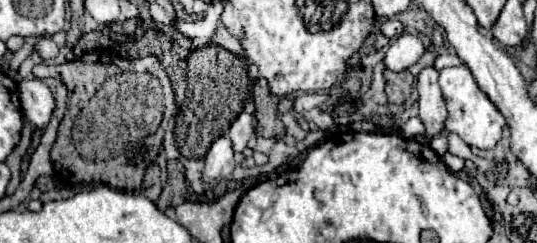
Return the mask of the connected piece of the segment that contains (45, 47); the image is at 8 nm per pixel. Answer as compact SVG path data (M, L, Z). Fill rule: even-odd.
M40 36L36 42L36 52L42 58L54 58L58 54L58 46L54 44L54 40L50 36Z

